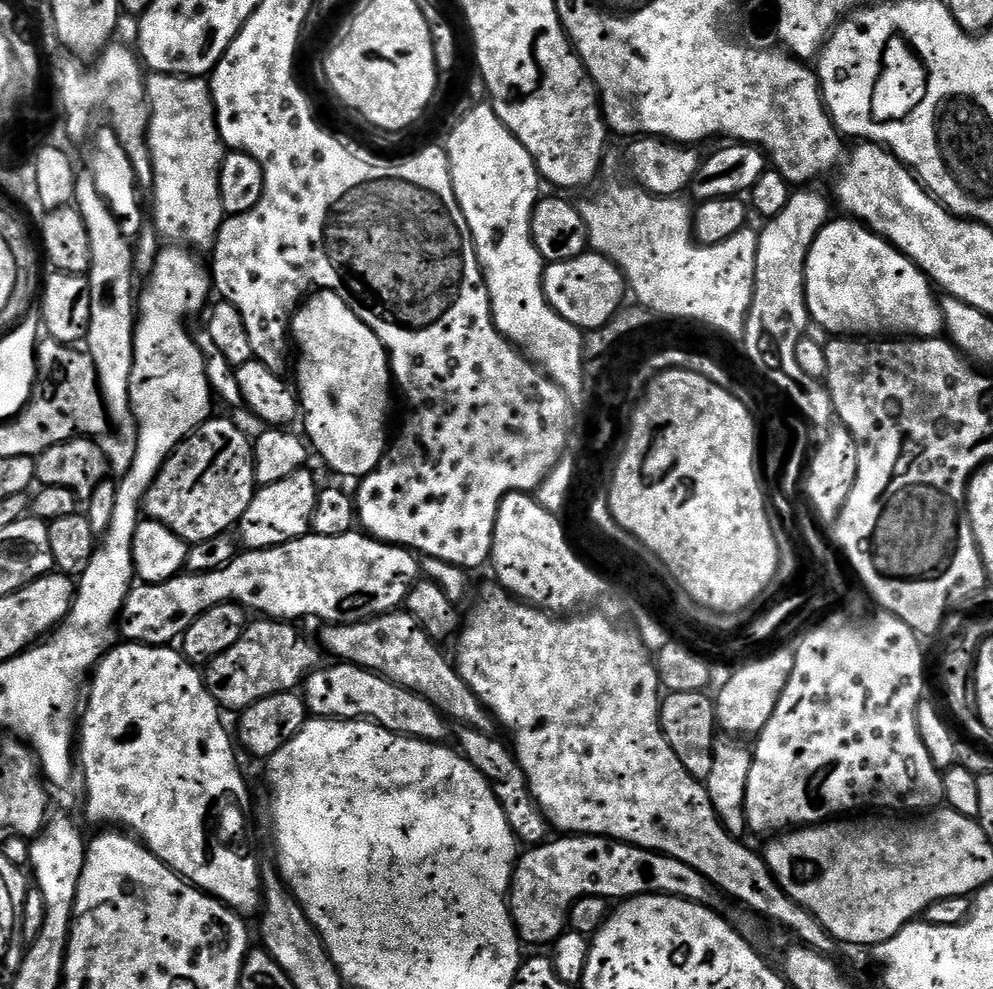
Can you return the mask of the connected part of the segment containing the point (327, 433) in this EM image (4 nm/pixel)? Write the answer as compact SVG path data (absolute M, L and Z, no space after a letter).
M316 290L316 291L313 291L311 295L309 295L307 299L303 301L303 303L301 303L299 308L297 308L296 315L292 317L292 327L290 329L290 336L291 336L291 339L294 341L294 348L297 348L297 350L300 351L300 361L298 361L297 364L295 361L295 364L294 364L294 372L296 368L296 384L297 384L297 385L295 384L295 387L298 389L298 408L299 408L299 411L302 413L302 420L304 416L304 432L305 433L303 432L303 435L306 437L307 443L310 445L311 451L315 453L315 455L317 452L317 454L320 455L321 458L324 459L325 462L328 463L329 466L332 467L333 470L336 471L337 474L340 476L356 476L355 478L363 478L365 476L373 475L373 473L375 473L377 469L379 469L379 468L376 468L379 466L379 464L381 467L382 461L385 459L385 456L386 456L386 449L389 447L389 444L390 444L390 435L388 436L388 391L390 390L393 391L393 388L394 388L392 370L388 362L388 352L382 346L382 342L378 338L378 334L374 334L374 330L370 330L370 326L366 326L366 322L362 322L362 318L358 318L354 314L354 310L350 310L350 306L346 306L346 302L342 302L342 298L338 295L337 292L330 292L327 290Z

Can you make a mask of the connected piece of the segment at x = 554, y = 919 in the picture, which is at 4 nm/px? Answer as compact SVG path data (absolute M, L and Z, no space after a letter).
M564 834L555 840L549 839L527 849L519 857L512 869L512 887L508 889L508 908L512 912L512 921L521 941L528 944L551 946L569 927L568 912L572 903L583 896L603 896L609 902L627 900L630 896L649 896L658 893L660 896L677 896L683 900L694 900L705 906L716 906L722 900L720 889L713 886L708 879L694 866L678 862L678 858L661 852L652 852L649 848L636 848L622 840L609 840L602 836L578 836Z

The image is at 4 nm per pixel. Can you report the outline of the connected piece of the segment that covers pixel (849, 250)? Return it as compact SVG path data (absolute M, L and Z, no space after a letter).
M843 218L844 220L829 219L818 238L814 238L814 246L810 246L810 254L806 258L806 302L808 303L808 314L814 323L820 323L822 327L840 338L936 338L944 332L944 315L941 303L938 301L934 285L919 266L910 258L906 258L894 247L889 240L884 240L876 232L871 232L858 220Z

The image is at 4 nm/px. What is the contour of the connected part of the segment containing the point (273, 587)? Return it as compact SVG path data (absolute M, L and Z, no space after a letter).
M360 530L337 536L309 534L299 536L273 548L253 548L241 551L226 566L209 572L185 571L161 584L137 583L128 591L122 613L122 636L132 644L168 646L179 641L184 631L206 610L219 604L240 604L249 613L264 618L301 622L307 616L317 616L325 625L353 624L397 611L416 581L421 579L422 569L417 553L399 548L397 544L383 544Z

